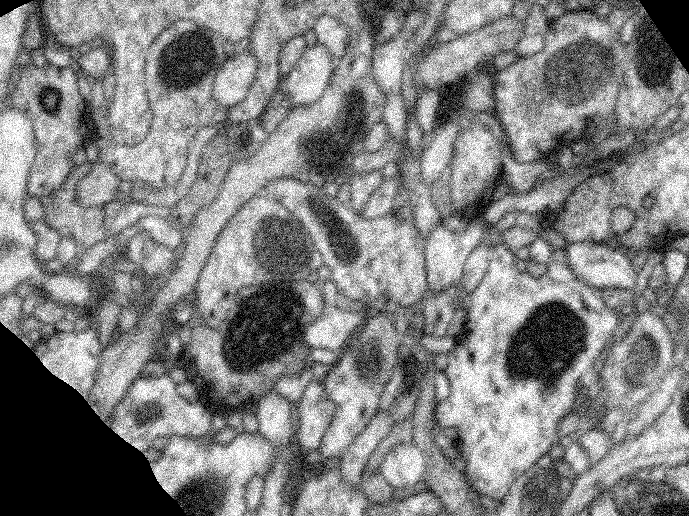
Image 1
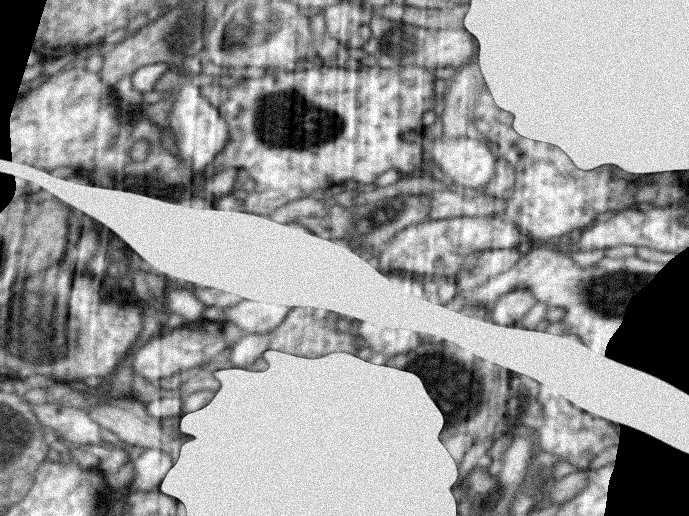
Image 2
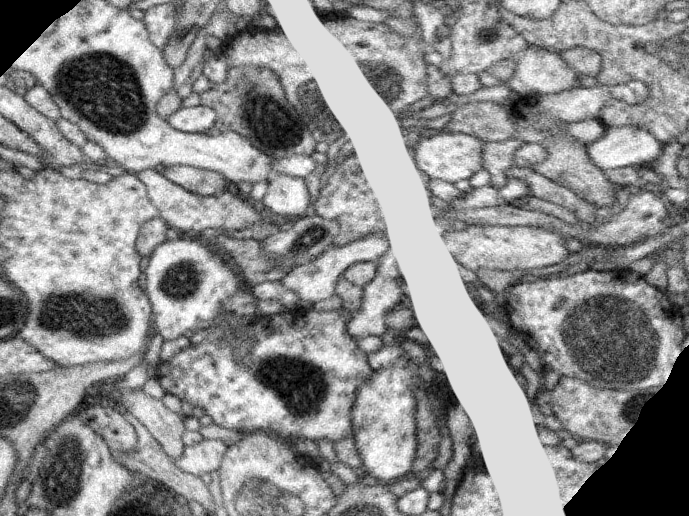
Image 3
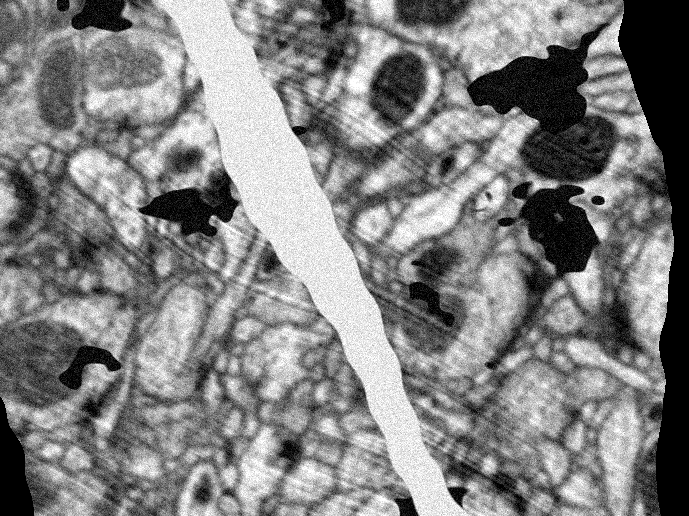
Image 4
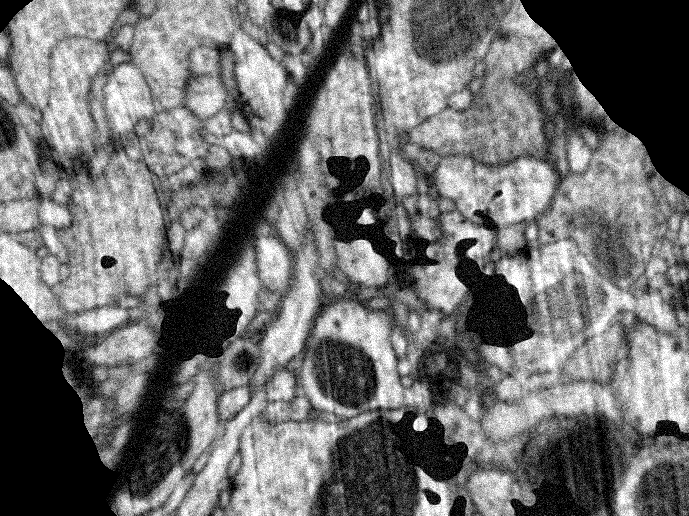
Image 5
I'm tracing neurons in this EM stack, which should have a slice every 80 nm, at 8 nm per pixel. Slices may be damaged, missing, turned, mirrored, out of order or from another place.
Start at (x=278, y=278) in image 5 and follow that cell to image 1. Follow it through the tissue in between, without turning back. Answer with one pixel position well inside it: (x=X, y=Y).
(x=329, y=330)

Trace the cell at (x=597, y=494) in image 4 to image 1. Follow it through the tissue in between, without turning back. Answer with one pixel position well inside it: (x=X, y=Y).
(x=98, y=188)

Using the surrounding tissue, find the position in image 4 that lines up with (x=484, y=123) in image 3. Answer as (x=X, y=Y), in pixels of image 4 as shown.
(x=286, y=408)

